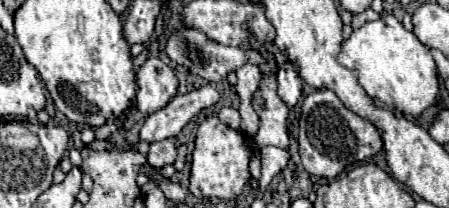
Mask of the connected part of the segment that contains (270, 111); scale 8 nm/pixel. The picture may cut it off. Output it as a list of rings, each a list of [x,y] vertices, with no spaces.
[[[262,76],[258,92],[252,98],[252,106],[260,116],[260,130],[254,136],[254,142],[262,146],[280,146],[290,148],[286,118],[288,118],[288,106],[278,98],[276,94],[276,76]]]

